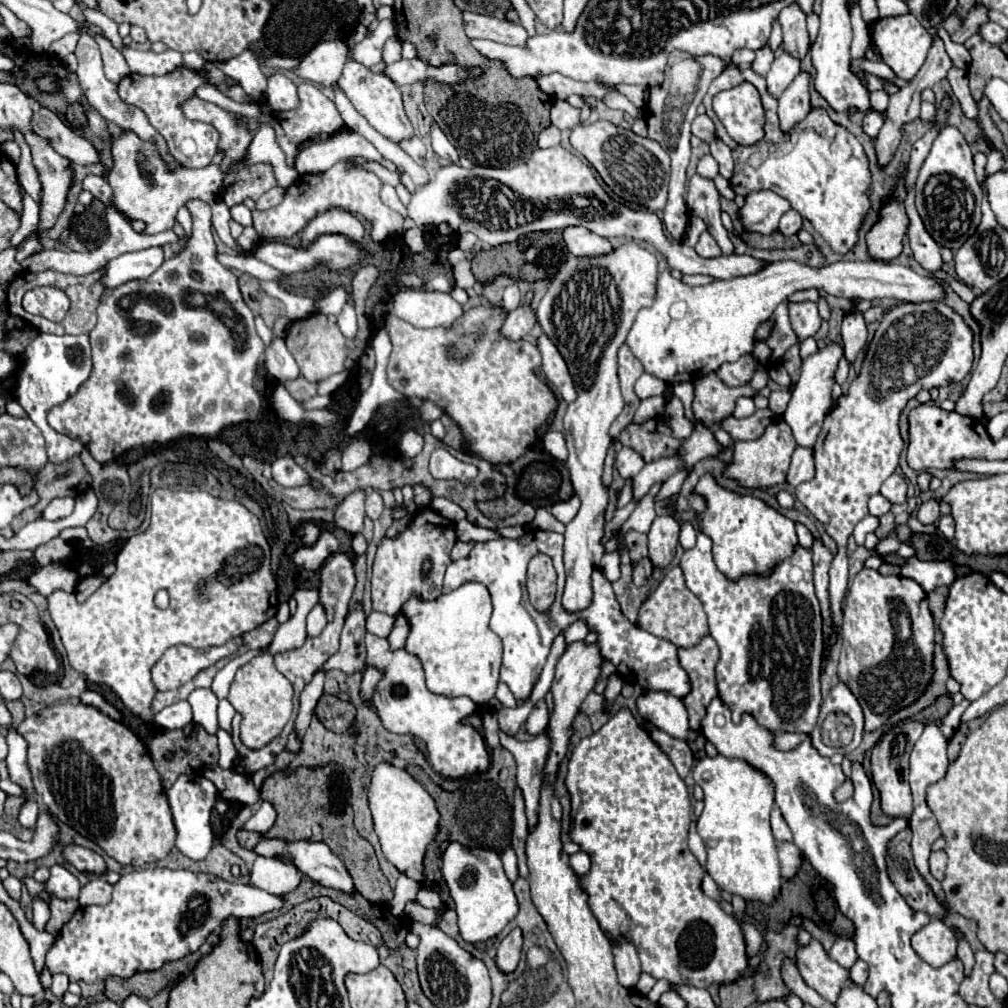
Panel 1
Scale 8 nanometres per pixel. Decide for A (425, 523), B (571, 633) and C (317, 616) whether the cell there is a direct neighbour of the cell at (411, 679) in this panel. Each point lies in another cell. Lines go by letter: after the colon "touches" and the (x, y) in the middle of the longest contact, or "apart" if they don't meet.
A: touches (391, 647)
B: apart
C: apart

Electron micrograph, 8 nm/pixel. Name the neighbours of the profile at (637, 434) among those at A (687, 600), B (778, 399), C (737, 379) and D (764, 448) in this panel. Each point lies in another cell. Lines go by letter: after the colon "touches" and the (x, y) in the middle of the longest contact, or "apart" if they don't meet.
A: apart
B: apart
C: apart
D: apart

